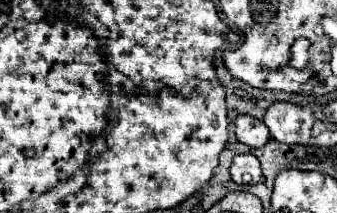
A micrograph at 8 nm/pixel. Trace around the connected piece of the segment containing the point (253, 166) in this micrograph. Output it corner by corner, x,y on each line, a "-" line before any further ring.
245,153
245,155
235,155
233,165
231,165
231,179
235,183
243,183
243,175
249,173
251,181
249,183
257,183
261,179
261,165
257,161
257,157
253,153

